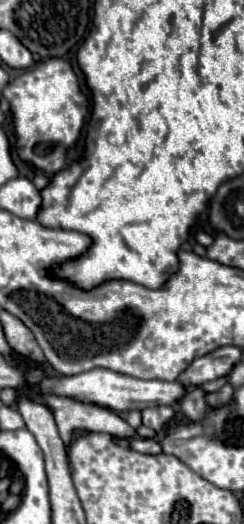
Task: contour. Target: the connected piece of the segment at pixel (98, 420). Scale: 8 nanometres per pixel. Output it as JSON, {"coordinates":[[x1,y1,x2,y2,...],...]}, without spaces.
{"coordinates":[[44,396,44,402,52,408,59,434,66,446,72,441,72,430,106,432,110,436,126,438,126,440,136,436,136,430,108,408,96,404,84,404,60,396]]}

